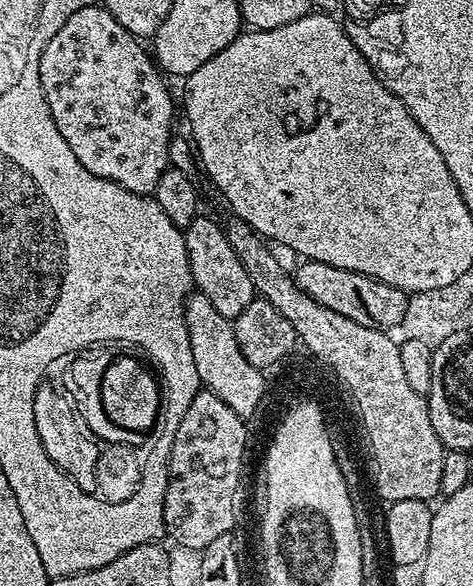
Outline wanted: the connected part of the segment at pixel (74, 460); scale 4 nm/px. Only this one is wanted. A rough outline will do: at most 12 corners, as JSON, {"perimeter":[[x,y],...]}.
{"perimeter":[[72,364],[42,370],[32,417],[52,465],[92,498],[94,446],[66,428]]}

